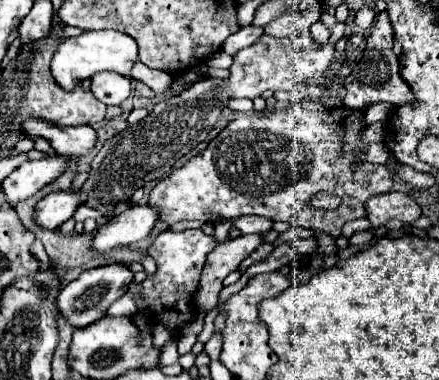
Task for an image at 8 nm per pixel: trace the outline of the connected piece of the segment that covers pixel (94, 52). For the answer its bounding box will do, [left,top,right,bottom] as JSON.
[50,30,138,90]

